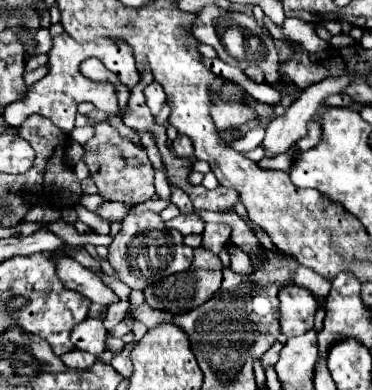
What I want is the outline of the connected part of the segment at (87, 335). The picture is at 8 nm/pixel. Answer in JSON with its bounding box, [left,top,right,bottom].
[70,318,106,356]

